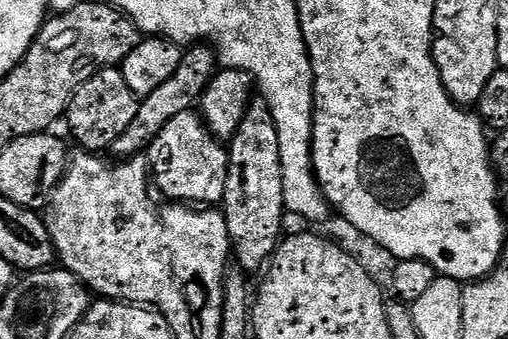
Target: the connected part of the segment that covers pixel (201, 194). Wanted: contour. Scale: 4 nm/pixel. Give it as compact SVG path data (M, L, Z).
M194 110L180 112L180 116L164 124L164 132L148 151L152 182L182 204L218 204L224 196L224 184L228 180L228 150L210 133L201 113Z

